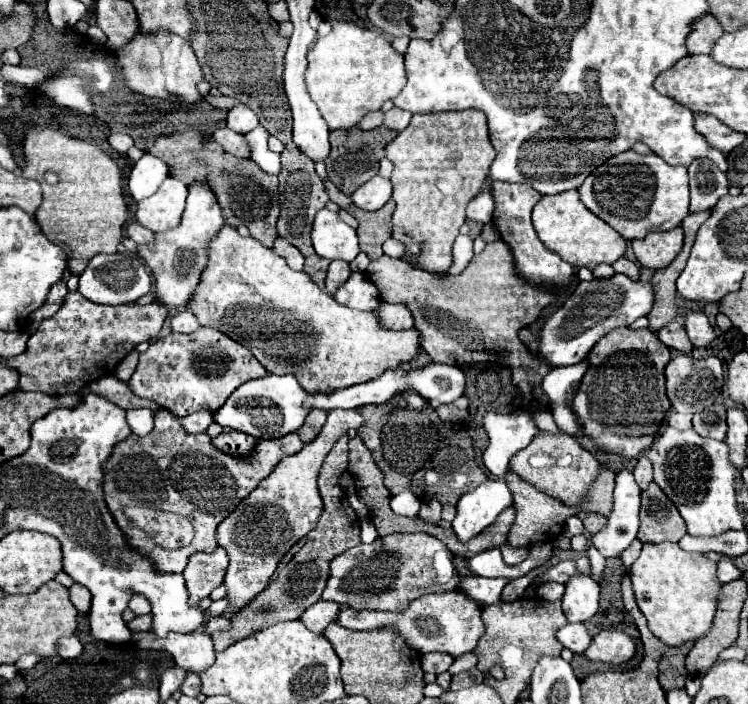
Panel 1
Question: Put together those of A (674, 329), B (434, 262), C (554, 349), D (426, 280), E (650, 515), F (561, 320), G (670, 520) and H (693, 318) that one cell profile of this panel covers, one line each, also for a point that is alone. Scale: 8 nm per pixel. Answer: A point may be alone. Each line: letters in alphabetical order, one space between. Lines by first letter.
A
B
C F
D
E G
H

